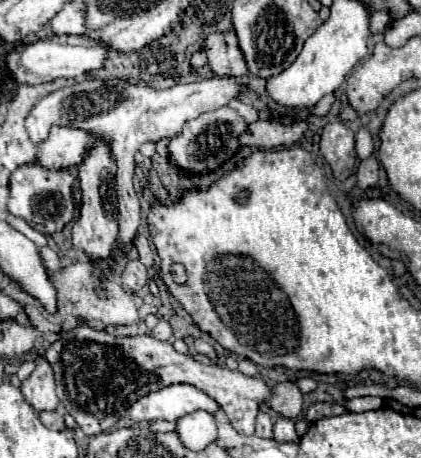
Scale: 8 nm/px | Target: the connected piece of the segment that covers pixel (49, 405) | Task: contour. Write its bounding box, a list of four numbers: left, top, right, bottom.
[21,357,59,411]

